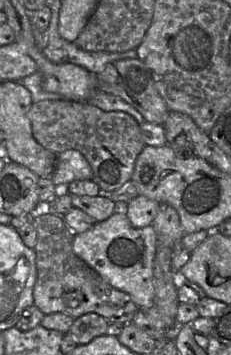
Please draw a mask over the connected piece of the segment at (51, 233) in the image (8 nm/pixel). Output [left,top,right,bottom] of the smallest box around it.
[33,208,138,323]

